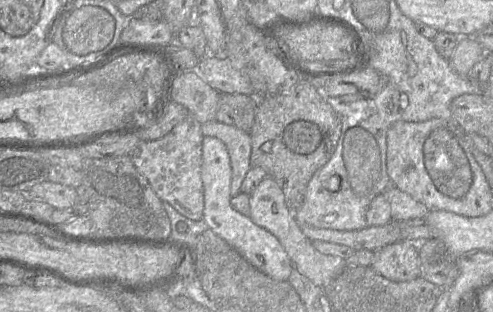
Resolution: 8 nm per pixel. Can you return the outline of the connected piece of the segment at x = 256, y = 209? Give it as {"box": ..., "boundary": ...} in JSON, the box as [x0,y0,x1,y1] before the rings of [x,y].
{"box":[250,175,348,288],"boundary":[[[267,175],[250,195],[250,216],[258,226],[272,233],[281,243],[288,254],[293,267],[307,276],[316,285],[324,288],[348,265],[343,258],[320,253],[310,239],[302,232],[295,214],[285,203],[284,195],[271,176]]]}

